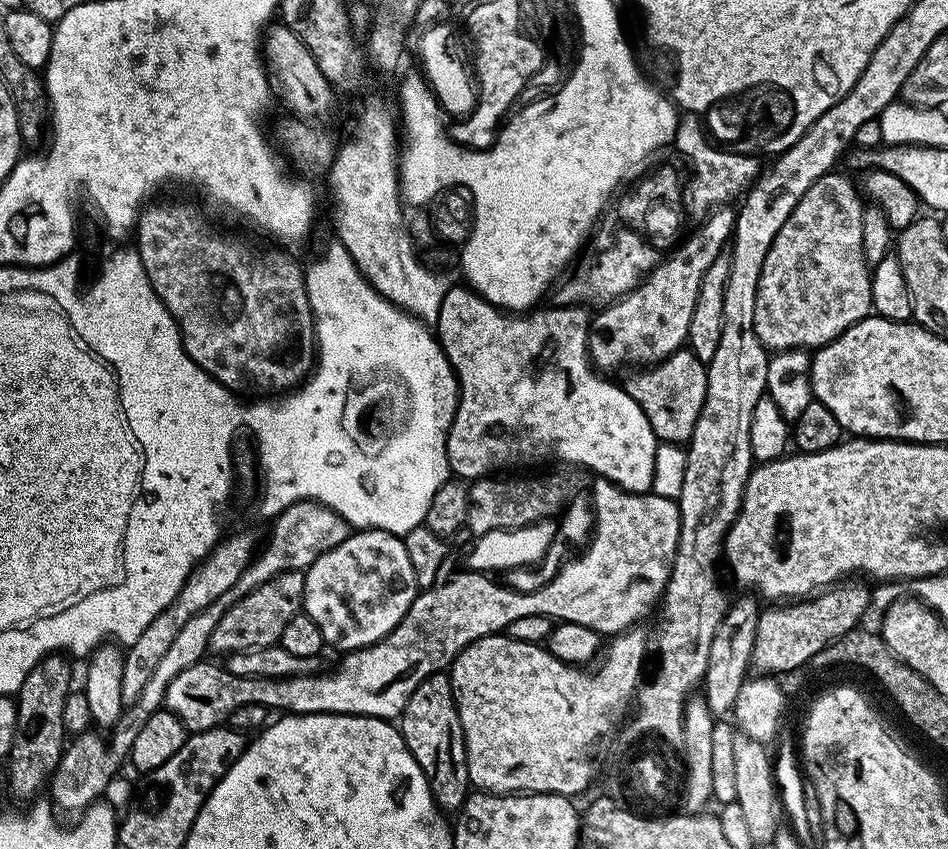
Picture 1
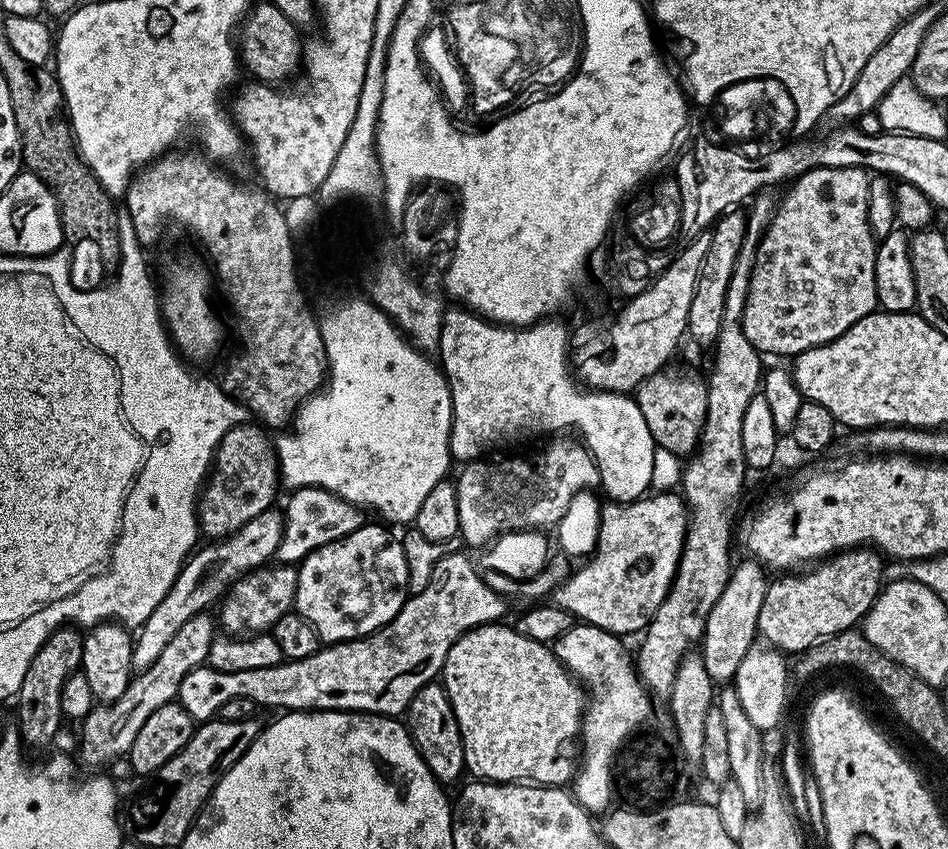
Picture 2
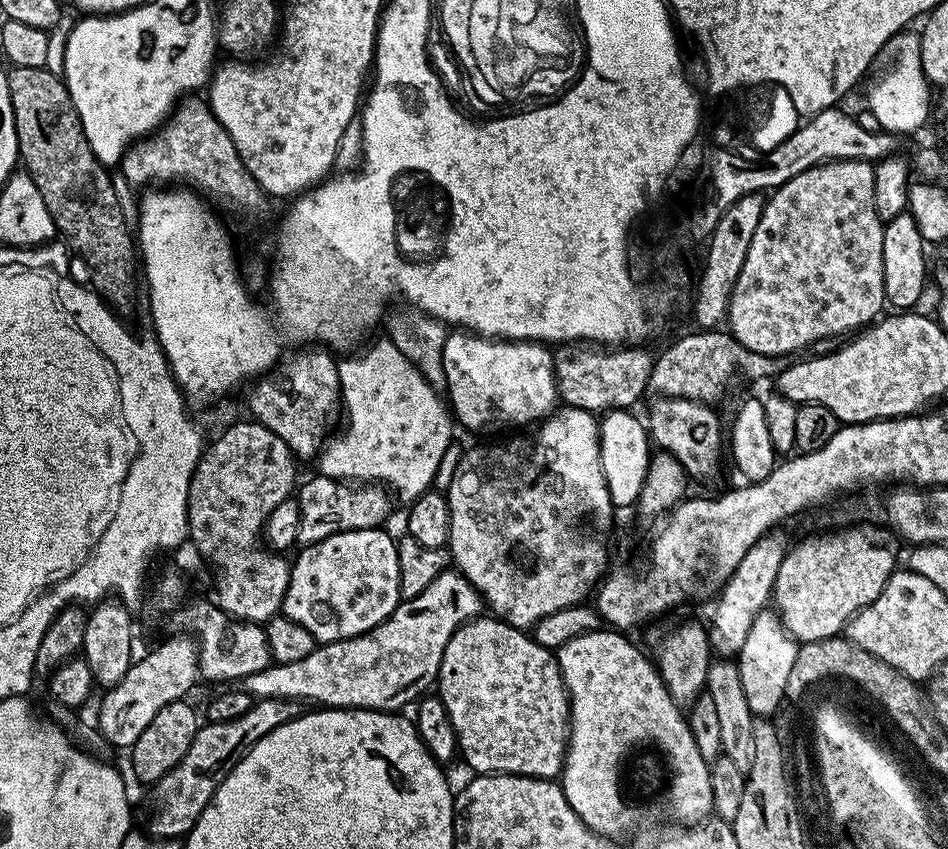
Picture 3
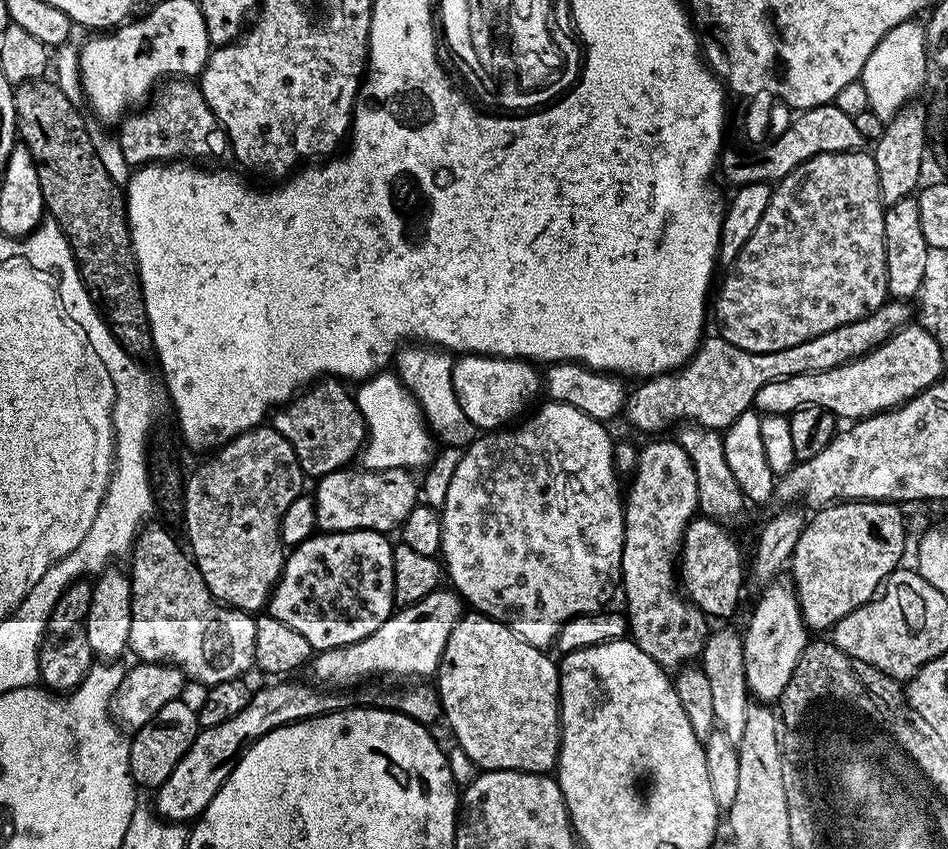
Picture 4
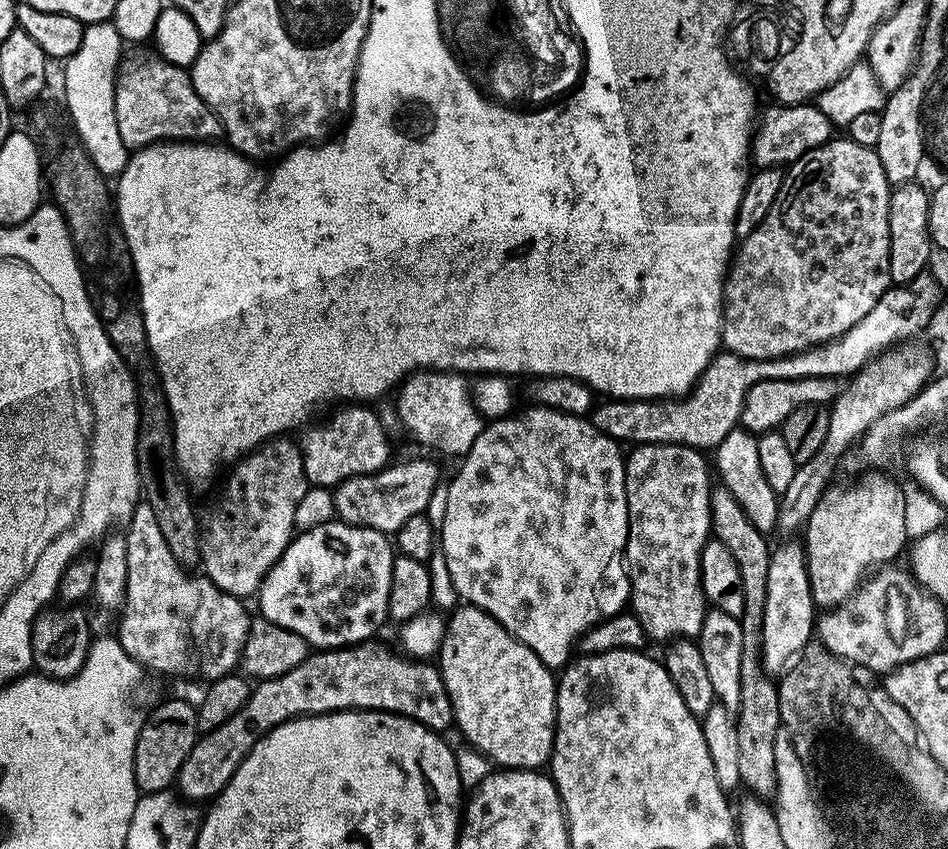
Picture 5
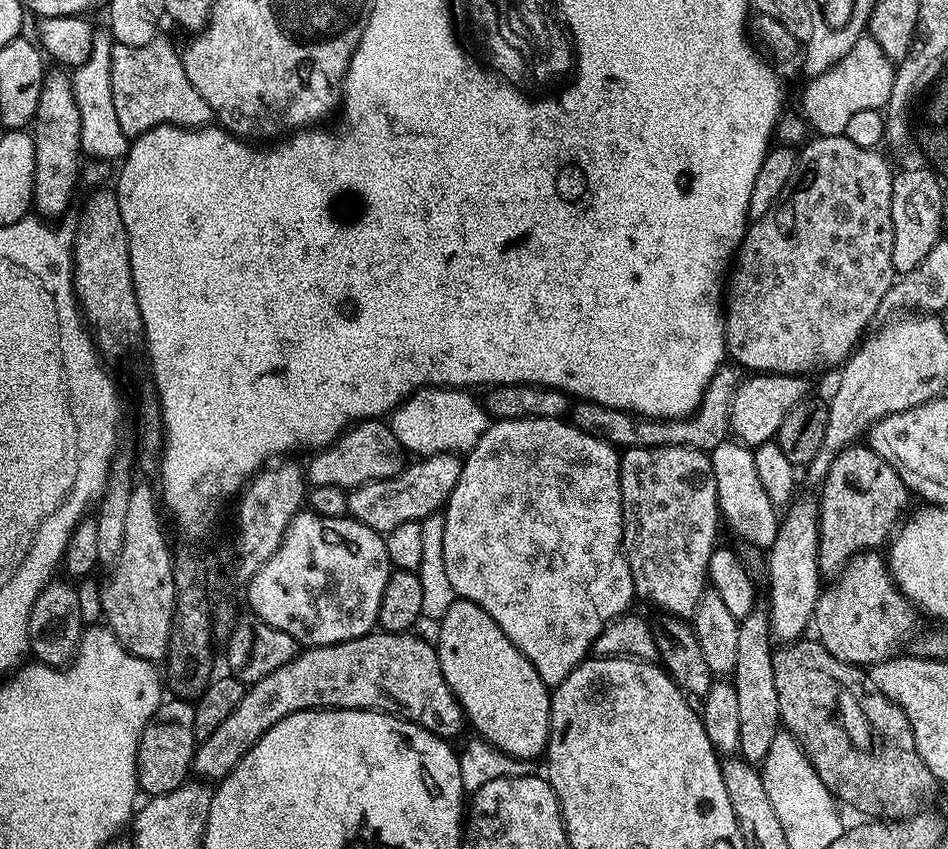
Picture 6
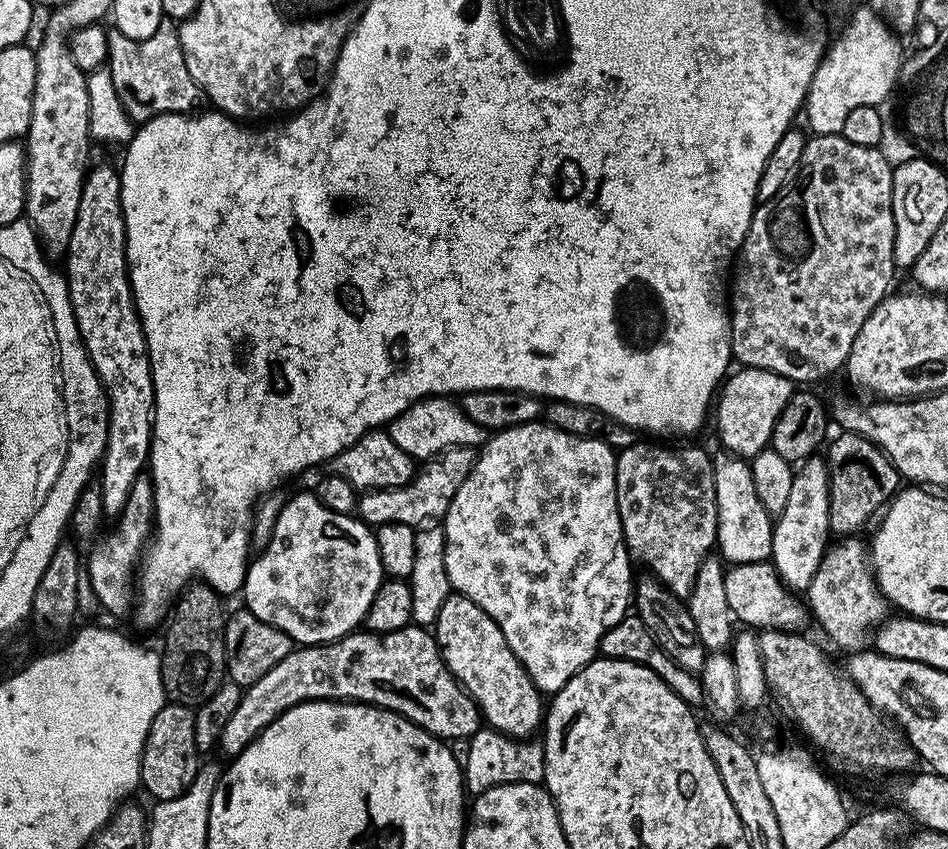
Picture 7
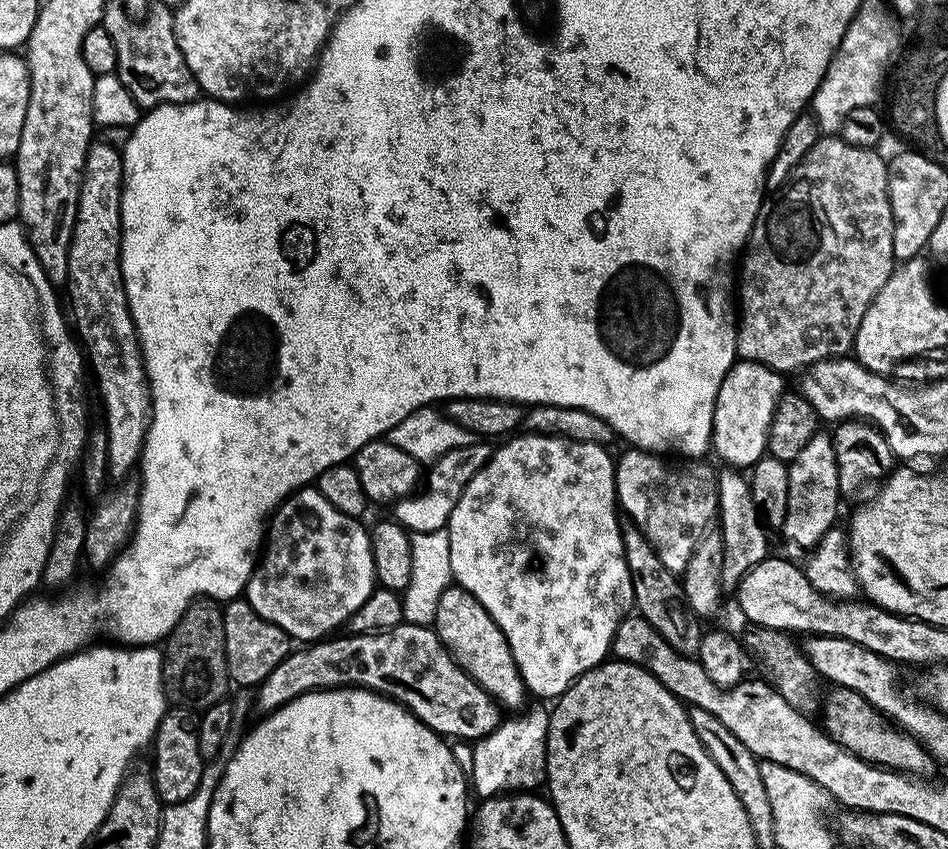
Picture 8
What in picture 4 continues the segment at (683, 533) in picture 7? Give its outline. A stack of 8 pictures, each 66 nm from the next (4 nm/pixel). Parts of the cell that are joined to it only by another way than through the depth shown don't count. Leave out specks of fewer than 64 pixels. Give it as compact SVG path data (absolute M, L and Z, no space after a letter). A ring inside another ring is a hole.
M660 440L639 449L632 478L624 505L624 553L619 578L622 592L624 588L624 600L628 603L628 631L638 650L646 650L646 654L650 654L650 658L665 670L679 670L699 657L710 631L709 617L688 599L678 583L678 557L682 552L685 530L699 509L697 475L689 455L677 441Z

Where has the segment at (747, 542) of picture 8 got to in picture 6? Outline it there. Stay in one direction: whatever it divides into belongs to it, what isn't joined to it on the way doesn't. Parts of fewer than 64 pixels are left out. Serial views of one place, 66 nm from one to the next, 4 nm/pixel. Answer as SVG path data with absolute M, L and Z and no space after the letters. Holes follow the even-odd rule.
M729 438L723 440L710 453L710 457L716 475L717 502L723 523L728 523L744 539L745 545L761 550L771 548L774 538L778 538L781 517L778 515L777 505L770 502L766 489L762 487L762 482L758 478L753 449L735 438Z

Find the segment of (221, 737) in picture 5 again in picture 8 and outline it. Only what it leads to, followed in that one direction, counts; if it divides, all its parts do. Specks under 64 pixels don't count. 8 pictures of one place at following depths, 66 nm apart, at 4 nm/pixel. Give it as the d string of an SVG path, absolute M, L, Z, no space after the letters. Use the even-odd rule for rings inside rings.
M403 623L385 632L371 632L361 636L336 634L331 638L297 647L286 658L282 658L282 662L278 662L274 670L270 670L268 677L255 689L254 695L261 713L267 714L307 692L349 686L368 688L380 696L389 696L391 700L398 701L413 712L427 728L433 728L445 738L457 736L460 740L475 742L494 731L502 721L502 709L496 699L486 694L486 690L482 690L482 686L478 686L478 682L474 682L474 678L470 678L470 674L466 674L466 670L456 664L456 659L449 654L447 646L438 638L435 627L429 625Z

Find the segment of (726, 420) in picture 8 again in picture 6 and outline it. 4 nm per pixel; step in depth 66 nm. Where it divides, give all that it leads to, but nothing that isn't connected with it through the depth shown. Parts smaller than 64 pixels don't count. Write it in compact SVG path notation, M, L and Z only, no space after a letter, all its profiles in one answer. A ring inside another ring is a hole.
M752 374L741 379L730 406L728 426L731 435L753 450L759 444L769 443L778 426L782 426L782 418L786 418L788 411L809 395L808 384L804 380L807 379L796 374Z

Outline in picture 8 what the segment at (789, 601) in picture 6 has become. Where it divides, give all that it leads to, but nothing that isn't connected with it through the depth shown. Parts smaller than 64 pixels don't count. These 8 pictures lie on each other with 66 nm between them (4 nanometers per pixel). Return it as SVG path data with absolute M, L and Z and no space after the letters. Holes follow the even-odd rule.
M817 430L814 438L806 442L806 450L798 454L788 464L790 486L786 494L788 513L784 519L782 535L784 535L783 555L796 562L805 554L811 553L816 544L837 523L836 511L842 505L840 487L838 486L838 462L834 454L832 437L824 430Z

